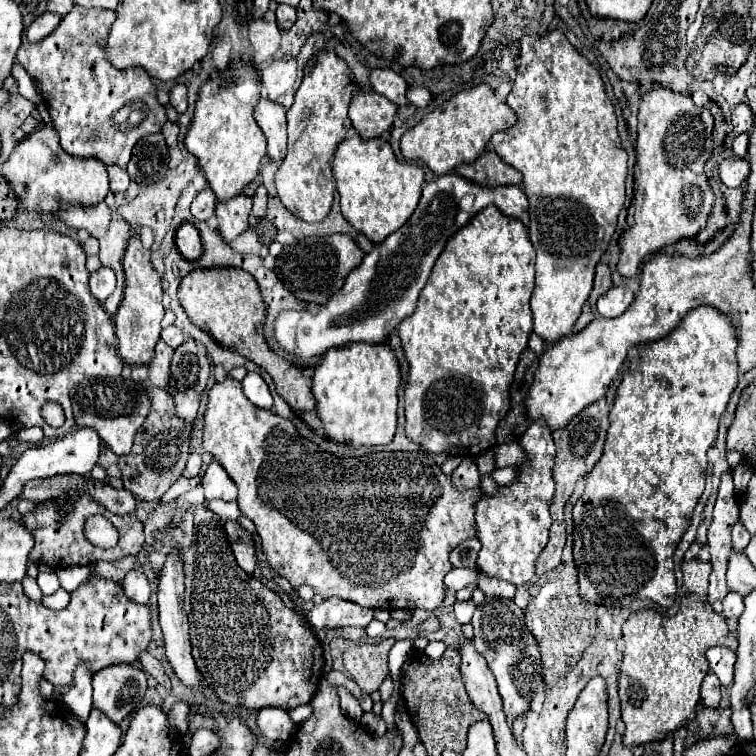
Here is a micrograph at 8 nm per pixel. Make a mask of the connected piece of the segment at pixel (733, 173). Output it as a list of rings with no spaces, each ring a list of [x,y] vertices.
[[[728,158],[720,164],[718,174],[728,188],[738,188],[746,180],[746,174],[750,174],[750,164],[740,158]]]

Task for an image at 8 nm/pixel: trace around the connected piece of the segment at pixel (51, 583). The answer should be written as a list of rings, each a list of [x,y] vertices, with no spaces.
[[[40,572],[38,586],[40,586],[42,594],[54,594],[60,588],[60,582],[58,582],[58,576],[54,572]]]

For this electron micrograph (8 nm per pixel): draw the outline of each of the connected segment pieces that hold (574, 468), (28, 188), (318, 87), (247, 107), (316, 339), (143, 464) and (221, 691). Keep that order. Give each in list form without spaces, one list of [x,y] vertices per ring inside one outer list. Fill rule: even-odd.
[[[598,400],[594,402],[594,406],[590,404],[586,410],[582,410],[564,430],[554,432],[554,446],[556,446],[556,462],[552,468],[554,474],[554,482],[556,482],[556,492],[554,498],[550,502],[550,516],[552,516],[552,528],[550,528],[550,540],[546,544],[546,548],[540,552],[538,560],[536,560],[536,574],[548,572],[552,568],[556,568],[560,564],[560,556],[562,556],[562,548],[566,544],[566,528],[564,528],[564,504],[570,498],[574,484],[578,478],[588,476],[590,470],[596,466],[596,462],[602,456],[602,446],[604,446],[604,438],[606,438],[606,430],[608,430],[608,404],[606,400]]]
[[[38,126],[30,136],[16,144],[10,158],[2,164],[2,176],[14,186],[20,202],[28,212],[54,212],[66,204],[92,206],[110,192],[106,164],[98,158],[74,158],[58,144],[54,126]]]
[[[320,52],[304,70],[304,80],[288,110],[288,154],[276,172],[276,190],[282,204],[304,222],[322,222],[334,200],[332,158],[352,128],[348,106],[354,94],[354,76],[334,52]]]
[[[234,58],[226,70],[212,72],[200,86],[192,124],[186,134],[186,150],[196,156],[206,180],[218,200],[234,198],[254,180],[260,160],[266,156],[266,138],[254,120],[254,106],[260,100],[260,74],[252,60]]]
[[[454,172],[428,182],[422,188],[420,204],[410,220],[364,256],[362,264],[348,274],[342,290],[334,294],[320,312],[282,312],[276,318],[276,340],[284,350],[304,358],[320,356],[334,346],[350,342],[384,342],[390,332],[394,332],[396,326],[414,312],[418,294],[424,288],[436,258],[446,246],[446,240],[466,226],[470,216],[490,204],[528,224],[528,200],[520,186],[474,186],[474,182],[466,182],[466,178]]]
[[[148,386],[148,396],[152,400],[150,414],[146,416],[142,428],[136,434],[132,452],[128,456],[120,456],[120,472],[124,488],[130,490],[144,502],[160,502],[160,498],[168,492],[168,488],[182,476],[182,470],[188,460],[188,440],[190,426],[174,416],[174,400],[172,396],[156,386]]]
[[[210,500],[206,506],[192,506],[184,514],[184,520],[178,528],[170,528],[166,532],[156,534],[154,552],[150,554],[150,564],[156,574],[166,560],[166,554],[172,546],[182,550],[184,570],[186,570],[186,594],[184,604],[190,618],[190,640],[192,640],[192,656],[196,666],[204,678],[204,682],[216,690],[218,698],[230,706],[244,706],[260,710],[262,706],[276,706],[284,710],[292,710],[296,706],[308,704],[318,690],[322,678],[322,646],[318,638],[300,622],[296,610],[286,608],[282,598],[268,590],[254,576],[244,574],[238,568],[234,554],[230,550],[222,520],[238,520],[240,510],[236,502]]]

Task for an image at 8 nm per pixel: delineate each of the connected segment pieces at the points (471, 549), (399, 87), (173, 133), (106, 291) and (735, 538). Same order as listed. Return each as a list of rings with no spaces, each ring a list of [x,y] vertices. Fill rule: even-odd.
[[[470,538],[470,540],[462,542],[458,548],[454,548],[454,552],[450,554],[450,562],[456,568],[470,568],[474,572],[480,572],[476,566],[478,552],[480,552],[480,542],[476,538]]]
[[[376,68],[370,72],[370,84],[374,88],[374,92],[386,96],[390,102],[394,102],[396,106],[406,106],[408,100],[406,100],[406,90],[408,90],[408,84],[404,88],[404,78],[400,74],[396,74],[394,70],[382,70],[382,68]]]
[[[166,122],[166,124],[162,126],[162,134],[164,134],[168,146],[176,144],[176,138],[178,138],[178,124],[176,124],[176,122]]]
[[[100,268],[90,274],[90,292],[98,302],[104,302],[116,286],[116,276],[110,268]]]
[[[738,520],[734,526],[732,526],[732,544],[734,544],[734,550],[736,552],[744,552],[744,548],[748,546],[750,542],[750,534],[748,530],[744,528],[744,524]]]

